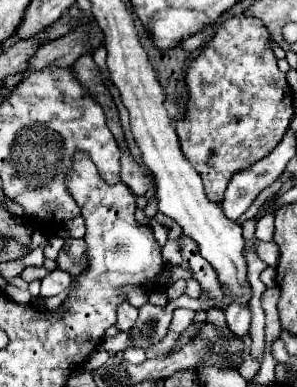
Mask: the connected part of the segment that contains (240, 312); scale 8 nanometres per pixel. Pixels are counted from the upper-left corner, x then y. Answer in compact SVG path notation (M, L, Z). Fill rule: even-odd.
M230 303L226 307L226 323L234 335L244 337L250 327L250 309L246 305Z

